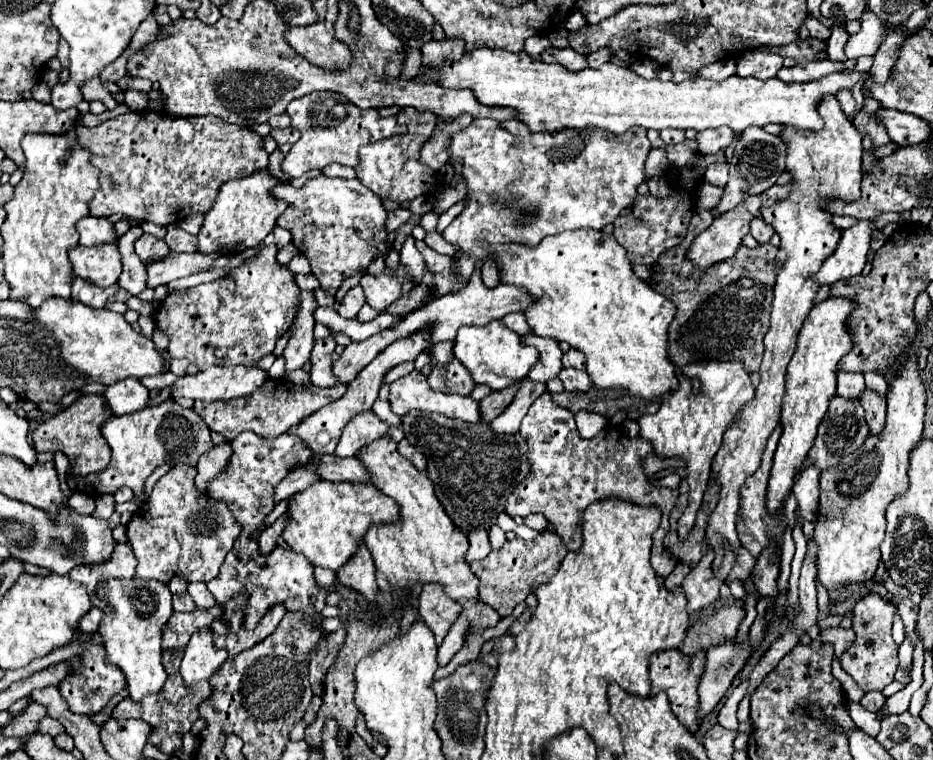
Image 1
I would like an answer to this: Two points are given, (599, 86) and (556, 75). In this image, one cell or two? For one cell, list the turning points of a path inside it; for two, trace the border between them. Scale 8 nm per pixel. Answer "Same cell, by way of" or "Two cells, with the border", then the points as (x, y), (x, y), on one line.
Same cell, by way of (599, 84)

